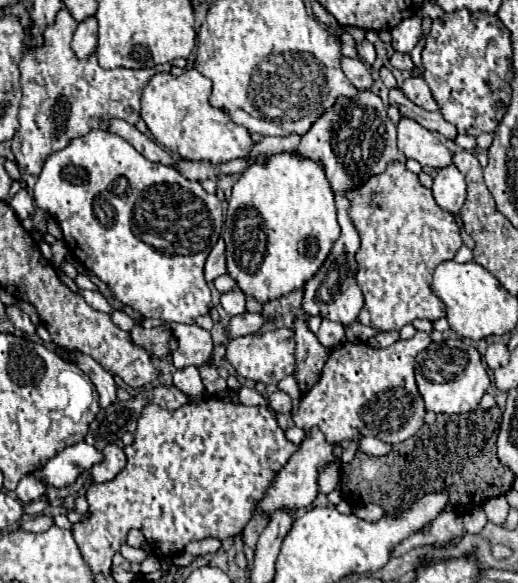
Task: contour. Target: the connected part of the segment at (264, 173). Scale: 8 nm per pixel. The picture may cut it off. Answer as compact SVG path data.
M290 152L270 156L264 166L252 164L238 178L232 188L224 224L222 238L226 242L228 274L238 282L238 288L246 298L254 298L260 304L302 290L302 286L322 268L334 242L340 238L334 192L324 170L314 160Z

